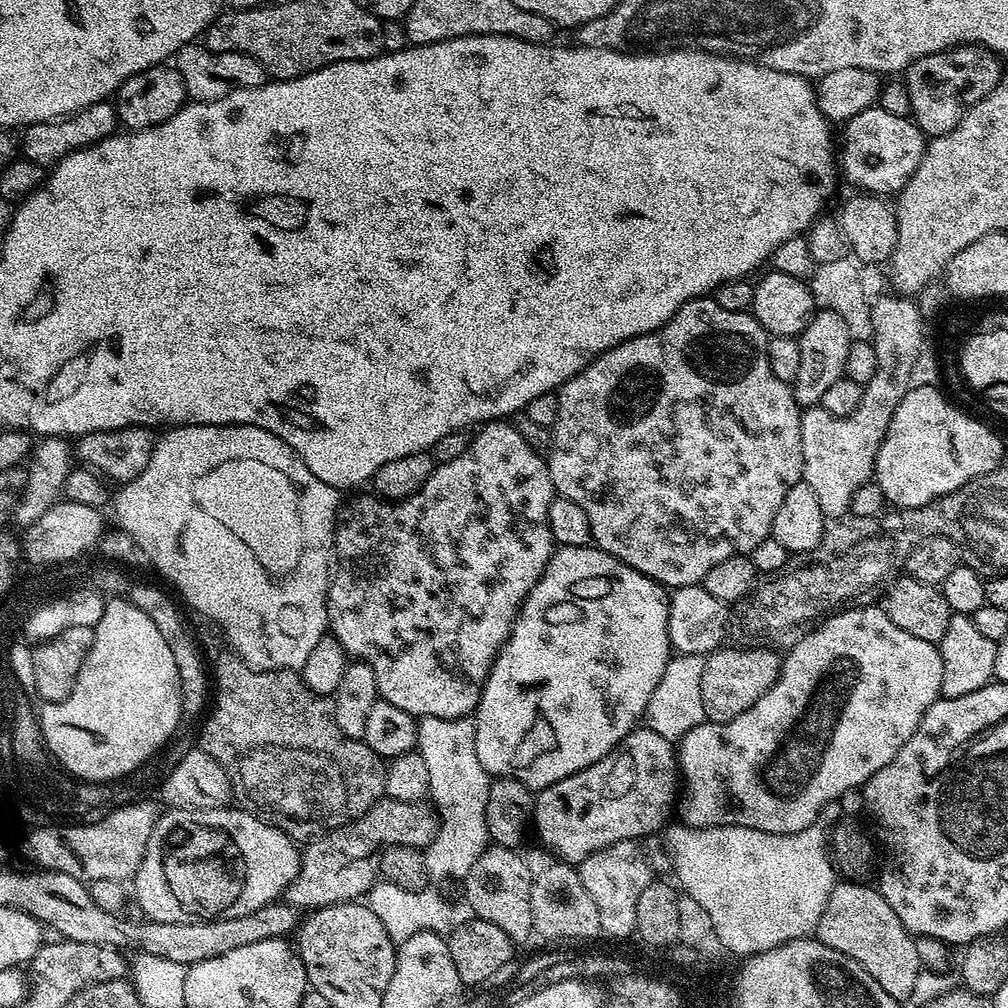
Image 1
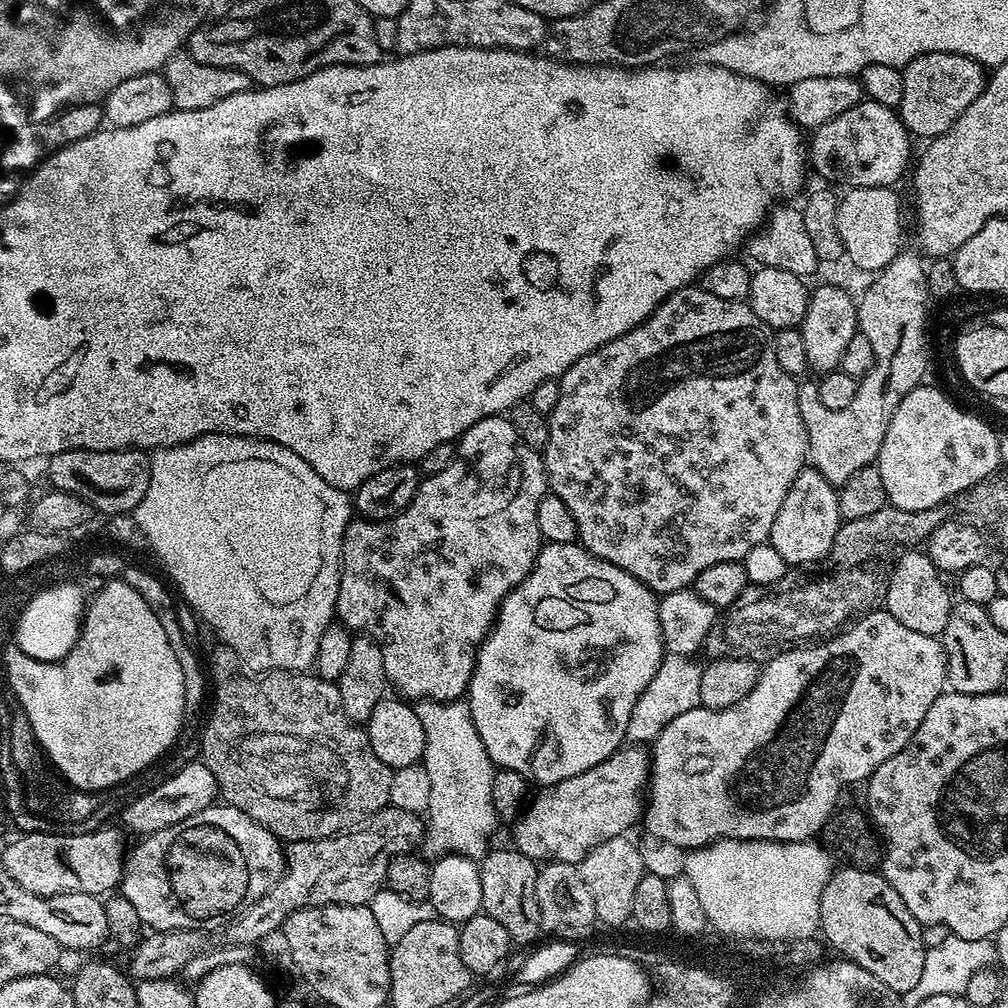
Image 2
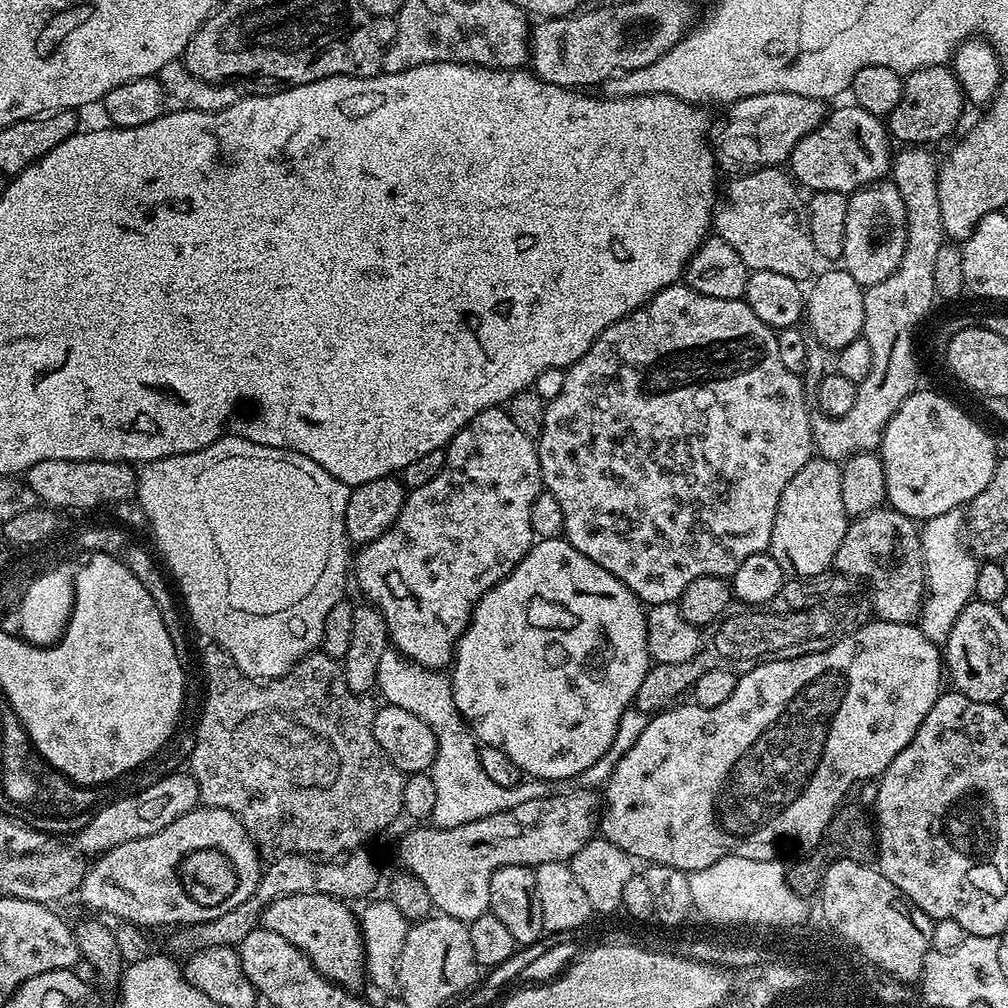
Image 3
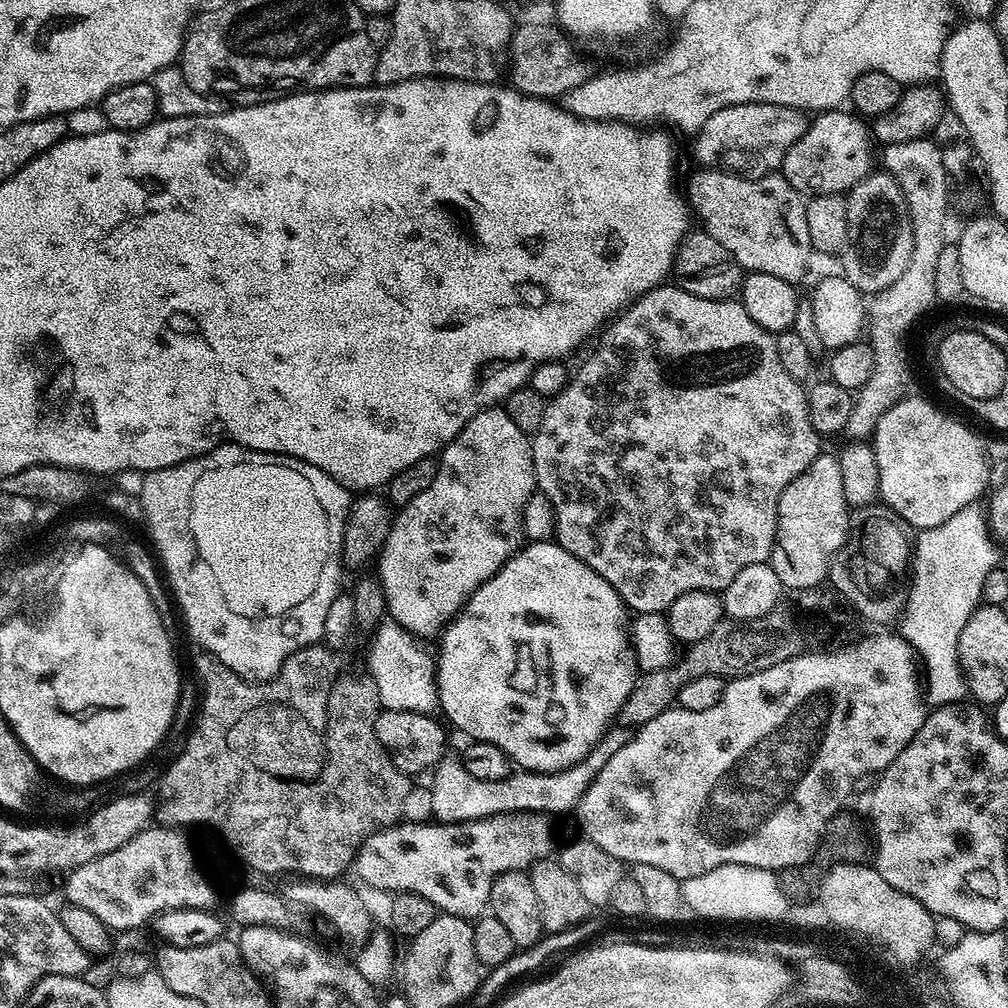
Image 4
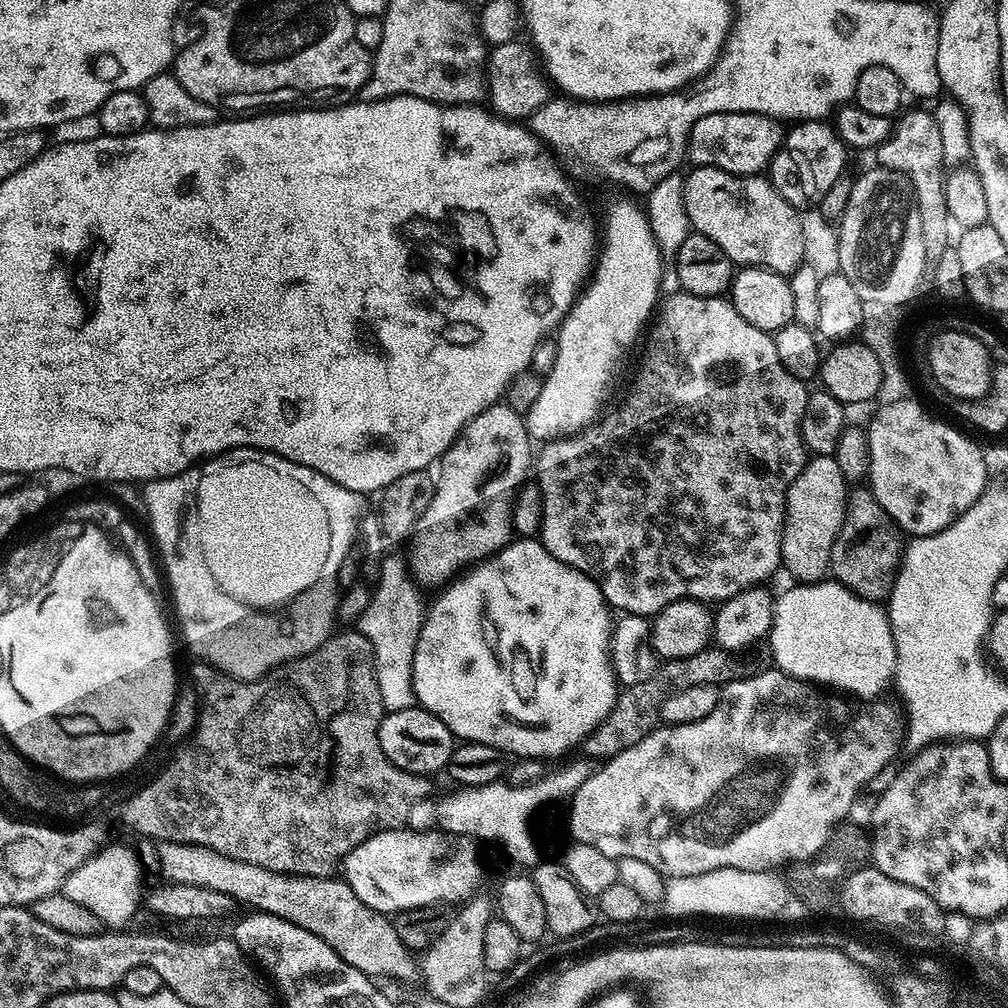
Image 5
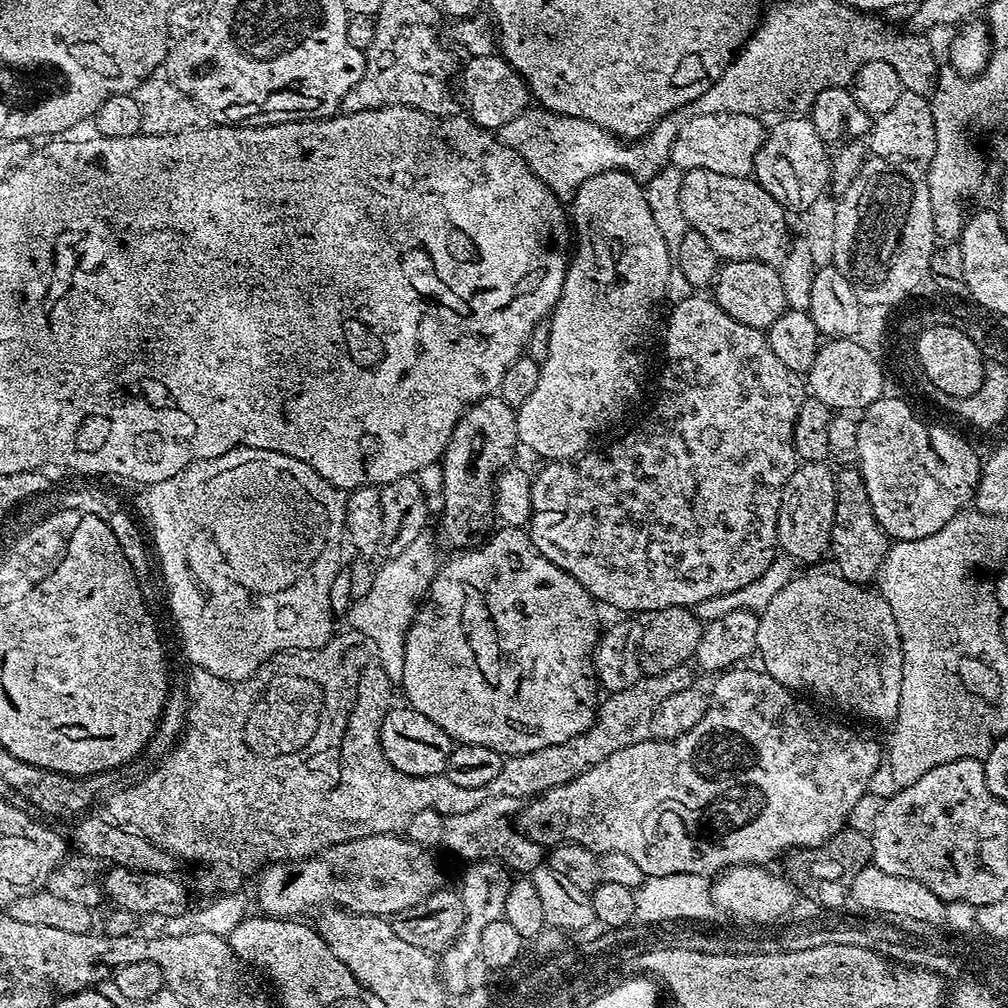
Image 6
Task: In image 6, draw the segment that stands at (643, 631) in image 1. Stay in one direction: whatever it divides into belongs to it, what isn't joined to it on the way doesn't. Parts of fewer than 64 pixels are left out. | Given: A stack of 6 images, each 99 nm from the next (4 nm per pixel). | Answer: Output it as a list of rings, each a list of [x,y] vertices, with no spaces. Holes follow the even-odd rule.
[[[501,527],[491,533],[490,539],[492,541],[489,544],[481,543],[456,554],[445,568],[443,565],[432,577],[432,588],[421,603],[406,638],[406,666],[402,670],[402,687],[404,696],[408,699],[405,701],[410,707],[418,710],[418,714],[426,714],[430,722],[442,726],[442,730],[446,730],[446,734],[451,736],[453,741],[486,746],[505,757],[510,757],[542,750],[542,746],[558,746],[558,742],[566,742],[585,732],[595,720],[598,685],[592,670],[592,654],[596,651],[598,639],[598,604],[573,576],[566,574],[566,570],[554,566],[550,558],[546,558],[536,549],[531,535],[525,529]]]

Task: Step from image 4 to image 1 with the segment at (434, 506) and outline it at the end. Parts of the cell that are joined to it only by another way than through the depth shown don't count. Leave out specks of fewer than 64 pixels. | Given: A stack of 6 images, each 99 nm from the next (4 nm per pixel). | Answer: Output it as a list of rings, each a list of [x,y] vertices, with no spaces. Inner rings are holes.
[[[488,422],[473,435],[468,449],[458,454],[454,462],[437,463],[422,490],[395,502],[382,500],[375,494],[367,495],[356,496],[349,504],[347,501],[336,517],[334,571],[328,585],[327,631],[334,638],[338,638],[338,642],[342,642],[353,661],[370,666],[377,679],[379,699],[390,702],[390,706],[398,706],[398,710],[406,710],[406,714],[417,718],[429,716],[463,720],[471,717],[480,701],[480,690],[484,687],[484,679],[492,669],[492,663],[495,662],[500,647],[508,640],[512,632],[512,623],[516,621],[516,615],[520,612],[524,599],[540,580],[540,575],[543,574],[554,551],[548,521],[554,489],[547,459],[541,453],[535,452],[511,423]]]

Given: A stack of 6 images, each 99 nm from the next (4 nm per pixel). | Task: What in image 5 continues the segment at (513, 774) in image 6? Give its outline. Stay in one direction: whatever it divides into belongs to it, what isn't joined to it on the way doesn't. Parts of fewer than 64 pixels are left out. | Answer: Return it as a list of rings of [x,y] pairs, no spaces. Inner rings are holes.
[[[709,646],[690,658],[661,663],[651,680],[629,684],[617,695],[616,705],[610,710],[610,714],[584,740],[583,755],[588,758],[617,756],[622,754],[622,750],[630,750],[634,742],[642,742],[642,738],[646,738],[646,734],[653,732],[661,723],[662,702],[666,702],[670,693],[686,690],[690,686],[723,686],[732,680],[743,680],[744,677],[753,675],[754,667],[752,668],[751,662],[740,659],[744,658],[738,658],[737,653],[727,652],[719,646]]]

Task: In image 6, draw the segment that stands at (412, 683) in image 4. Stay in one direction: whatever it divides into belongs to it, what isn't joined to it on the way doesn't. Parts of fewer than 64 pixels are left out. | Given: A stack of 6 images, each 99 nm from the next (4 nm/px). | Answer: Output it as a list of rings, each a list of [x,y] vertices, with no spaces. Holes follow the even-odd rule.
[[[419,536],[414,538],[414,542],[410,542],[410,546],[406,546],[406,550],[402,550],[402,554],[387,557],[383,561],[385,564],[381,568],[377,567],[374,571],[374,582],[370,586],[370,594],[366,594],[366,598],[355,601],[346,613],[346,619],[352,623],[349,624],[351,631],[361,632],[370,638],[374,638],[374,642],[378,646],[378,658],[382,658],[382,670],[386,670],[386,674],[393,682],[402,681],[402,670],[406,666],[408,631],[414,622],[416,613],[420,610],[422,601],[432,588],[432,578],[422,578],[424,553],[426,551],[425,542],[425,537]]]

